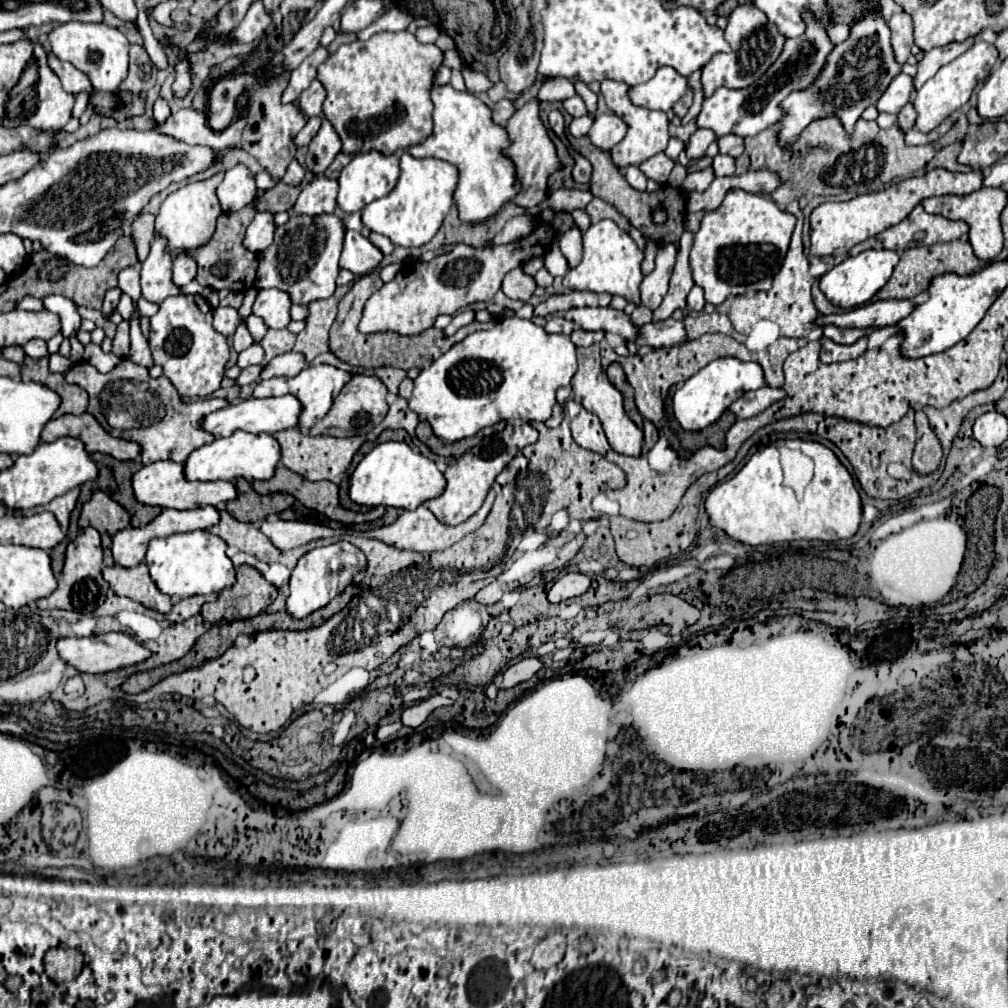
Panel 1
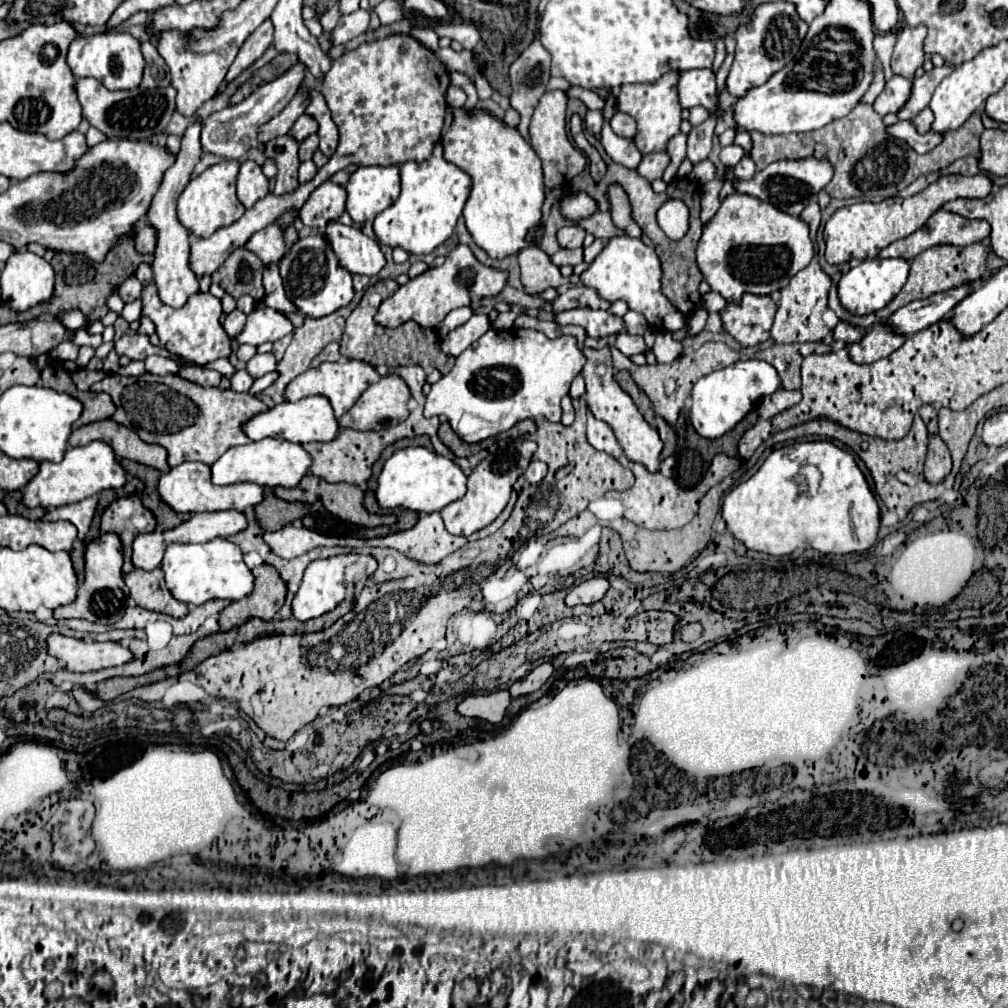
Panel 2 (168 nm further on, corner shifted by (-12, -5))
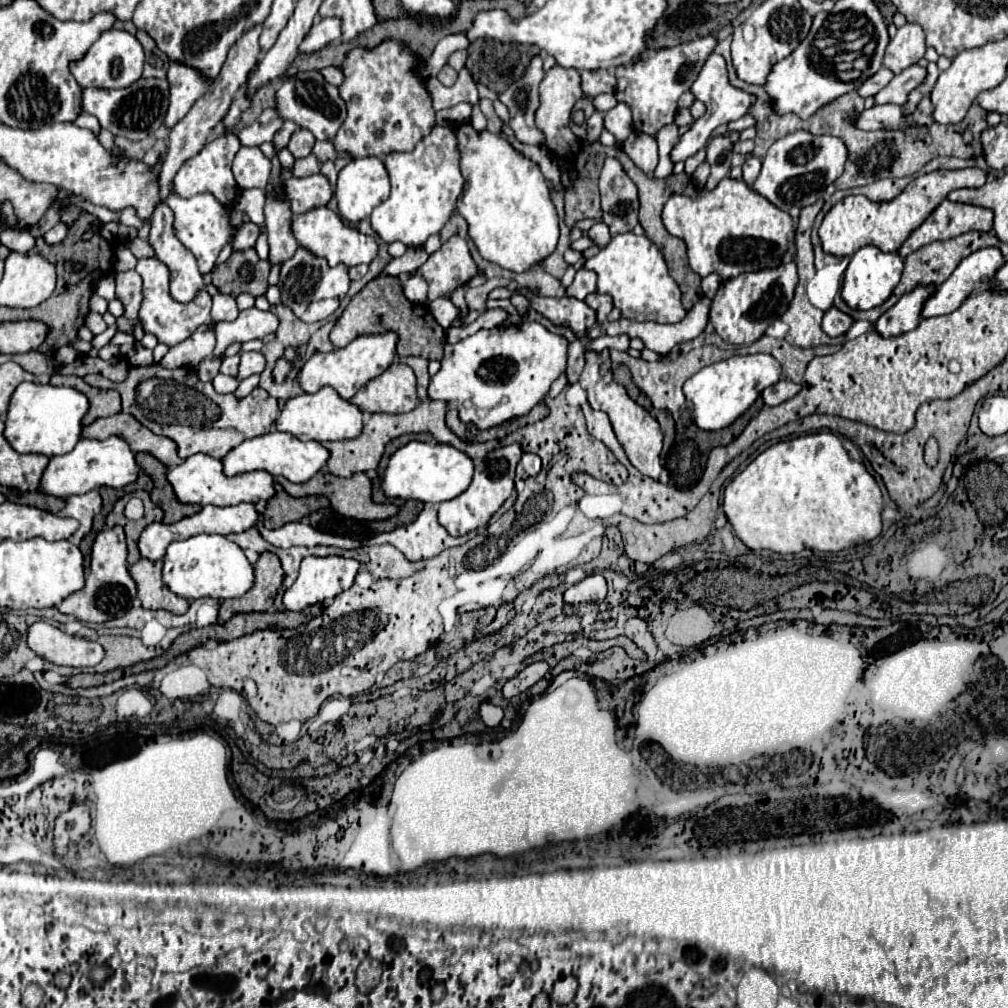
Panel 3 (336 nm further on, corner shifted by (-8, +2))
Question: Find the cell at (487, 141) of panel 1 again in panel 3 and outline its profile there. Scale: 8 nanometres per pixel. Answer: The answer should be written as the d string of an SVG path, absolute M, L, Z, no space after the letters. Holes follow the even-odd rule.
M469 123L457 127L457 139L467 181L457 201L457 213L467 219L471 239L483 259L513 273L529 271L549 257L559 241L559 217L543 173L505 139L489 131L477 135Z

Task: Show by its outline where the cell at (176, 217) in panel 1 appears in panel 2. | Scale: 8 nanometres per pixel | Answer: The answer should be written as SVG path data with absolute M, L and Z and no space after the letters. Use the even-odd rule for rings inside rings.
M223 160L211 168L207 168L201 176L193 178L183 194L179 196L177 204L177 218L179 222L193 232L199 238L207 238L219 228L231 226L235 220L239 220L245 212L243 204L235 196L235 180L239 172L239 162L237 160Z

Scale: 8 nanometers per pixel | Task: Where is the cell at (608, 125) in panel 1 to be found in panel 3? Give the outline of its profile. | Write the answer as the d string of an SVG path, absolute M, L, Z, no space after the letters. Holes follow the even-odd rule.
M625 103L615 105L611 111L605 113L605 129L615 135L615 139L621 143L623 139L629 137L633 131L633 121L631 121L631 109Z

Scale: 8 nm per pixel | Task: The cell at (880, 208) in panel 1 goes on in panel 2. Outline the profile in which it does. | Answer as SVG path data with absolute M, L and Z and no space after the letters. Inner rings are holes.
M987 174L977 176L941 176L937 182L927 186L923 192L909 198L887 198L883 202L861 202L839 208L825 224L825 260L829 264L843 264L851 260L875 258L881 248L895 240L901 240L919 230L929 216L939 210L945 202L955 198L985 198L991 192L991 180Z

